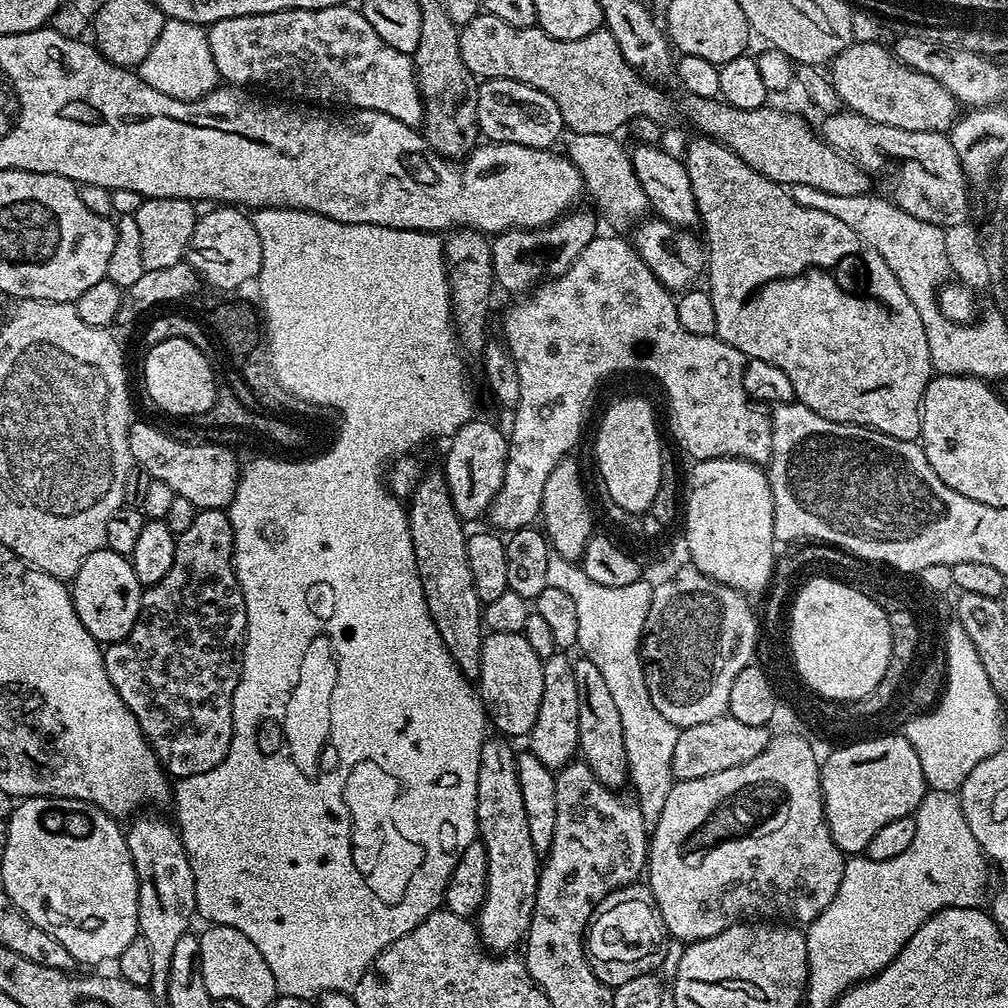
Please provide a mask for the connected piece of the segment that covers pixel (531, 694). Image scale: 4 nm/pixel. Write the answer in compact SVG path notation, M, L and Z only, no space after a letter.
M488 632L485 635L482 642L482 658L480 659L478 695L484 701L484 710L491 727L493 724L500 731L497 733L508 738L513 738L512 736L527 737L531 733L534 722L538 722L538 706L542 706L543 669L544 661L538 654L534 654L534 649L530 647L530 642L526 642L523 632L514 634Z

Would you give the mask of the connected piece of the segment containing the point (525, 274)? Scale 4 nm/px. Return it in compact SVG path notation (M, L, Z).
M583 206L569 210L552 224L543 228L511 228L509 232L498 232L491 237L492 275L495 283L508 292L528 294L537 286L566 274L570 266L586 250L586 246L598 235L597 213L587 212Z

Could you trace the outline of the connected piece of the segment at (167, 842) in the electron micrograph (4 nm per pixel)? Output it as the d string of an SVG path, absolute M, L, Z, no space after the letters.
M140 814L131 821L132 825L127 825L126 835L128 837L128 849L130 850L130 858L134 862L134 870L136 871L136 877L138 878L138 926L140 927L139 935L146 938L146 942L150 942L150 955L152 964L154 965L154 974L152 975L152 982L150 985L150 991L153 996L157 998L164 998L168 995L168 983L170 982L170 958L174 958L174 949L178 938L189 935L190 929L188 928L192 924L192 916L197 915L196 911L196 883L194 882L194 870L190 866L188 861L188 855L184 849L184 844L180 841L180 834L177 825L173 823L171 819L163 820L160 816L144 816Z

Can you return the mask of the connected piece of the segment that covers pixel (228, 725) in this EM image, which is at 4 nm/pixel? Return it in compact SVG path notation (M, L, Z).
M205 508L197 511L194 523L176 538L174 550L174 566L162 578L162 582L154 582L147 585L140 594L140 613L134 622L134 630L126 638L107 645L103 649L104 669L114 686L118 690L118 698L126 702L130 714L138 718L138 726L142 734L148 739L156 757L169 777L179 778L193 776L194 774L206 774L206 770L214 770L226 758L232 741L232 699L234 690L240 681L240 671L244 665L244 639L248 637L248 619L246 618L246 602L242 598L240 583L236 577L236 568L232 565L232 547L234 546L234 530L227 511L219 508Z

